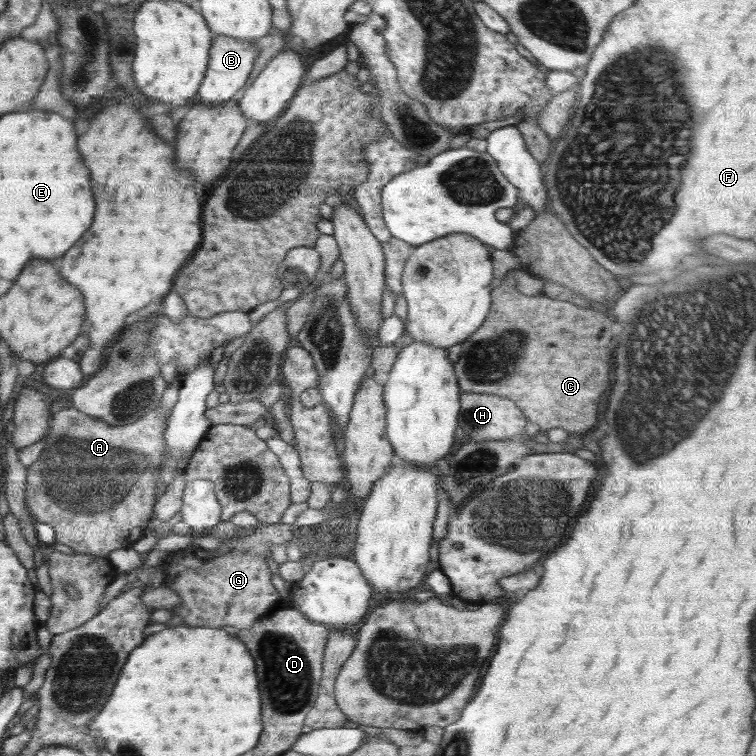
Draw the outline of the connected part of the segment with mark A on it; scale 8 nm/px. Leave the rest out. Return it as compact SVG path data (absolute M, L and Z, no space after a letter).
M65 408L59 412L54 413L50 418L50 426L48 434L46 436L46 447L42 450L39 458L29 467L26 472L27 487L25 490L25 506L31 513L31 516L37 522L44 522L52 526L55 532L55 542L60 544L66 544L78 554L90 554L99 557L107 557L112 551L132 546L138 539L144 536L144 532L148 528L150 520L153 519L153 507L159 498L161 488L155 484L155 478L157 478L157 468L159 463L163 460L163 456L167 456L163 444L163 430L166 429L166 421L168 421L168 415L172 413L172 410L164 412L164 414L158 414L153 411L148 412L130 424L124 424L124 426L108 426L106 422L98 420L92 416L76 410L76 408Z

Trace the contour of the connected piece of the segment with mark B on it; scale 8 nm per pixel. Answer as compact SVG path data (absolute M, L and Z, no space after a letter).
M214 36L209 52L208 68L197 93L200 96L200 102L208 106L220 106L231 100L239 90L246 86L258 53L260 50L256 46L256 41L244 42L230 36Z

